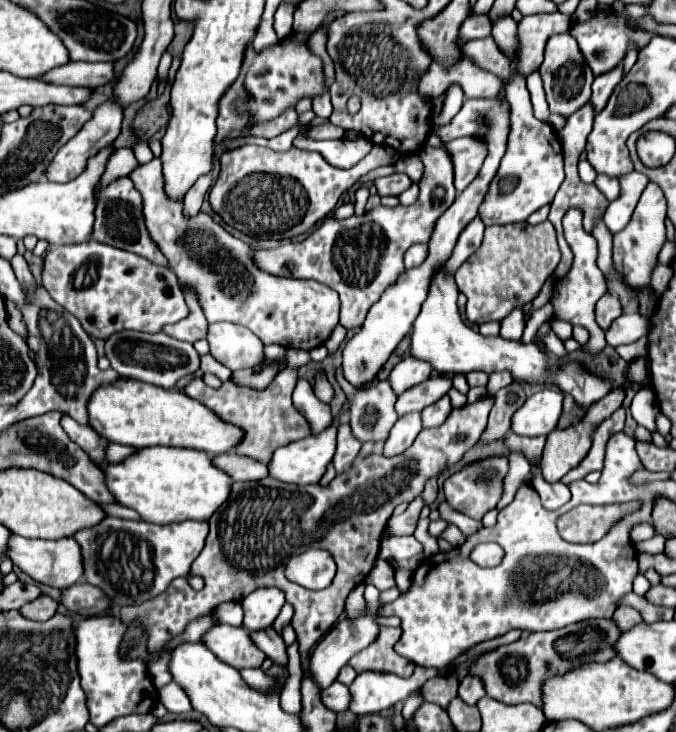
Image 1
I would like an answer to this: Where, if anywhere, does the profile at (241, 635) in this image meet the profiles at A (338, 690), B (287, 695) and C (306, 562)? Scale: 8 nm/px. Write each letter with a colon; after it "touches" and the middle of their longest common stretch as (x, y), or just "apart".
A: apart
B: apart
C: apart

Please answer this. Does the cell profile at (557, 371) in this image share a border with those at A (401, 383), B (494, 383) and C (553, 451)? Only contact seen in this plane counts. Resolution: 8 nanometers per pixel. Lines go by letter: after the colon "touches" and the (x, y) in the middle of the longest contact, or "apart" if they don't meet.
A: touches (424, 360)
B: touches (504, 370)
C: touches (602, 398)

